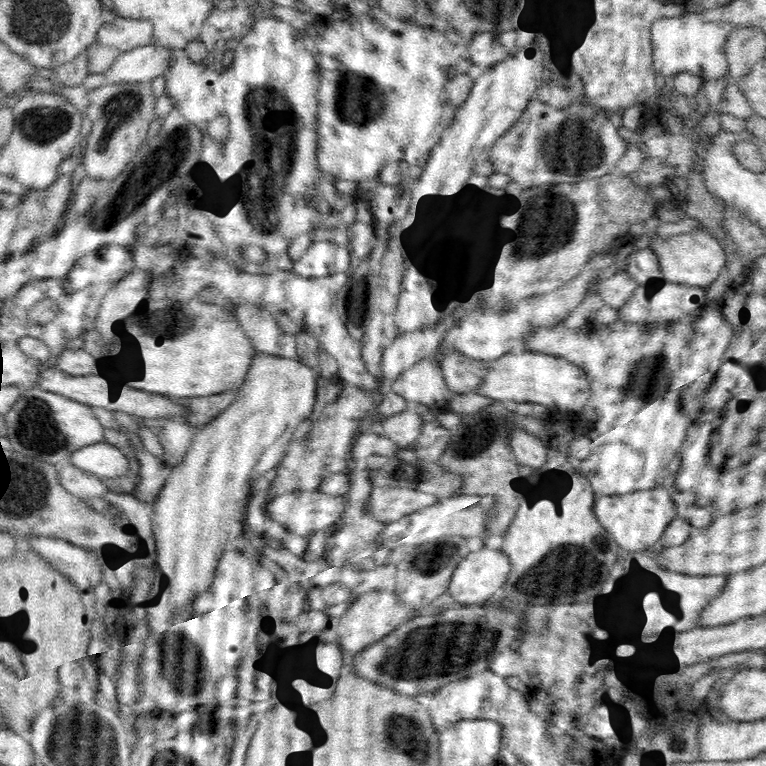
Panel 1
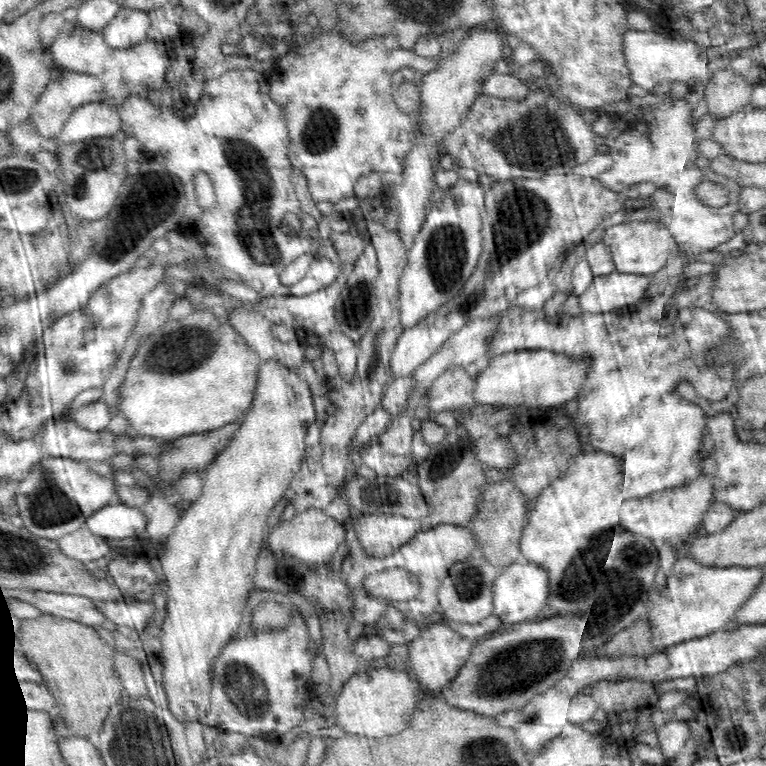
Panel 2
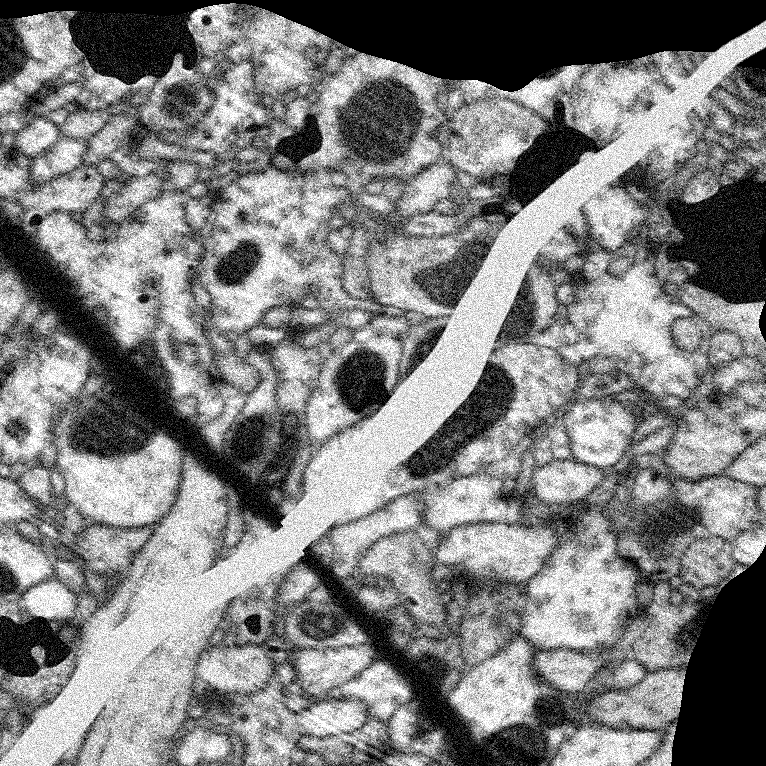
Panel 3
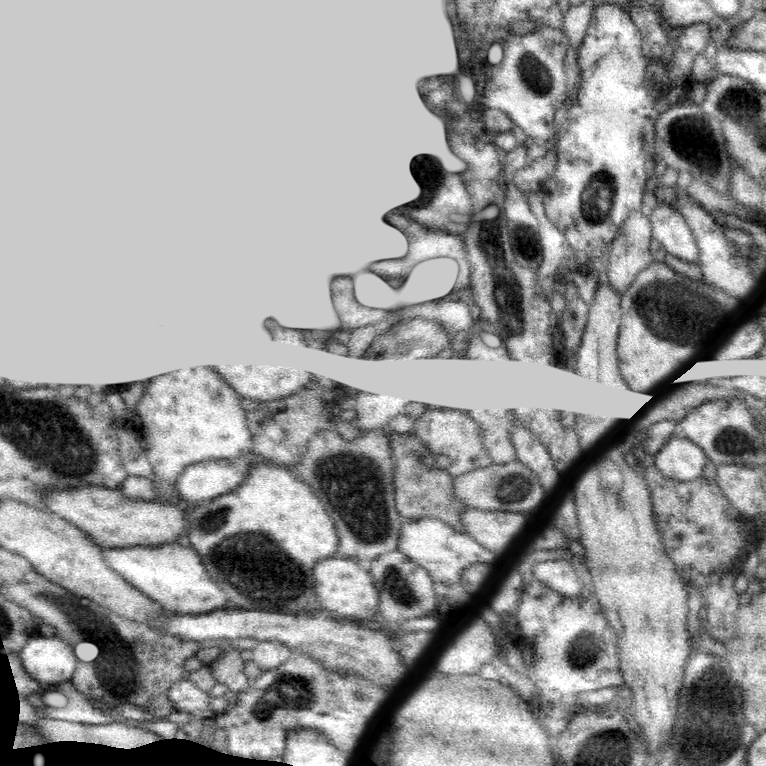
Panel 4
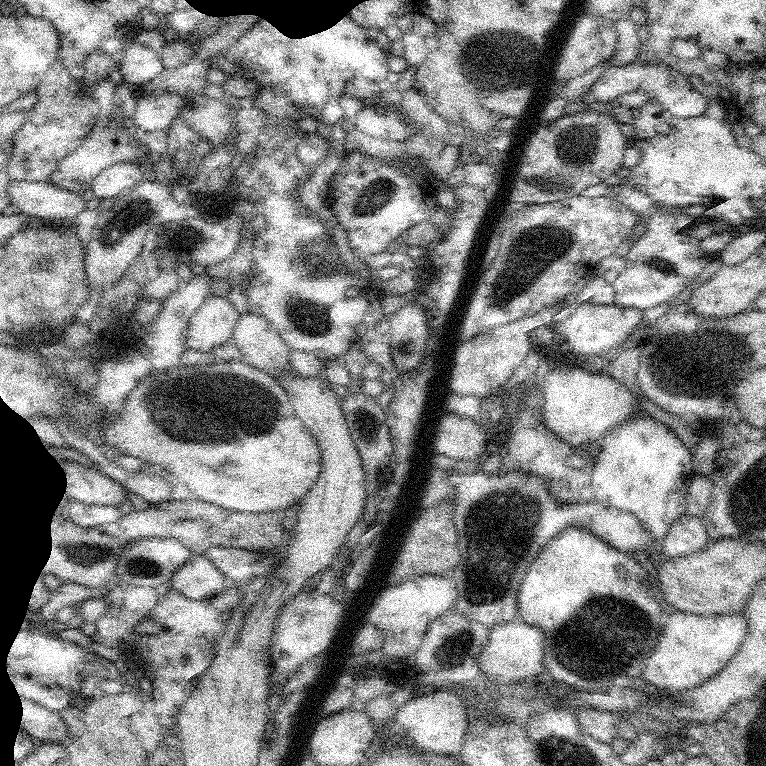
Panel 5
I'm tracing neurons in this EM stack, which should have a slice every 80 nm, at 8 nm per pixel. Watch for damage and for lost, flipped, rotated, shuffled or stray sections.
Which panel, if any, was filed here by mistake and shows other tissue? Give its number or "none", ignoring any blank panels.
none

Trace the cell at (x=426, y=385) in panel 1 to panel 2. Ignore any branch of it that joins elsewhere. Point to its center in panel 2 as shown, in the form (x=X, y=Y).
(x=395, y=396)

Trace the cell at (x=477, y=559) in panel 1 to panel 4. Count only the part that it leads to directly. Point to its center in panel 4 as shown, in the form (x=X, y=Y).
(x=343, y=584)

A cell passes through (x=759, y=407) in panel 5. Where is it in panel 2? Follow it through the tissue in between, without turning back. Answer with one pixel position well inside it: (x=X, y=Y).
(x=762, y=399)

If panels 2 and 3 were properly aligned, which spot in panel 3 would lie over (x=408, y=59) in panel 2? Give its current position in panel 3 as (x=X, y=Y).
(x=352, y=197)

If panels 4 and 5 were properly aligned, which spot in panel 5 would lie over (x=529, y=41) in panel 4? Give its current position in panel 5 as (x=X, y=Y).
(x=381, y=163)

